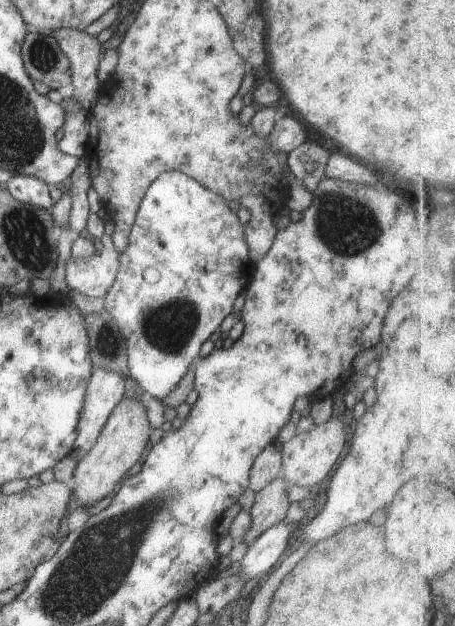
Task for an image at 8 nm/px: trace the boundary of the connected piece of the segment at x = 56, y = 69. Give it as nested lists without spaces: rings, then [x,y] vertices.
[[[27,33],[22,48],[27,74],[50,89],[72,84],[72,68],[67,55],[50,33]]]

